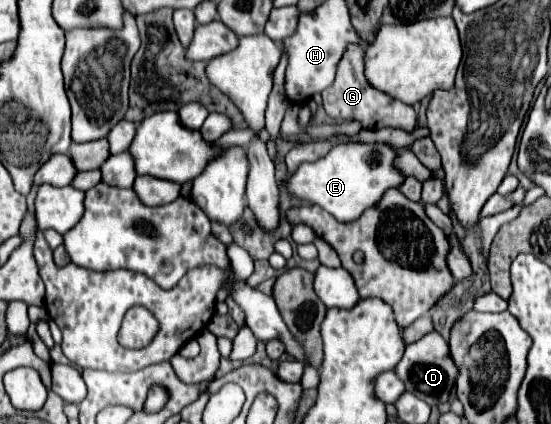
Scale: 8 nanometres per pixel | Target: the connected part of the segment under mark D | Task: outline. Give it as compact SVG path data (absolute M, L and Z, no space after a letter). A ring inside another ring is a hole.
M430 332L422 340L406 344L406 352L396 366L396 374L404 380L406 390L418 396L420 400L426 400L428 406L446 406L450 402L460 370L452 360L448 342L438 332Z

